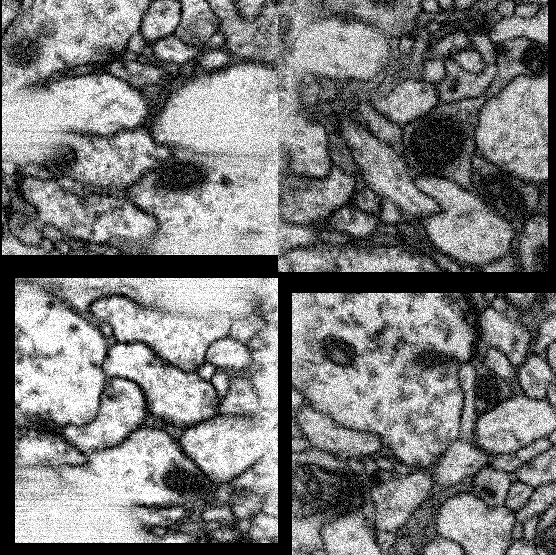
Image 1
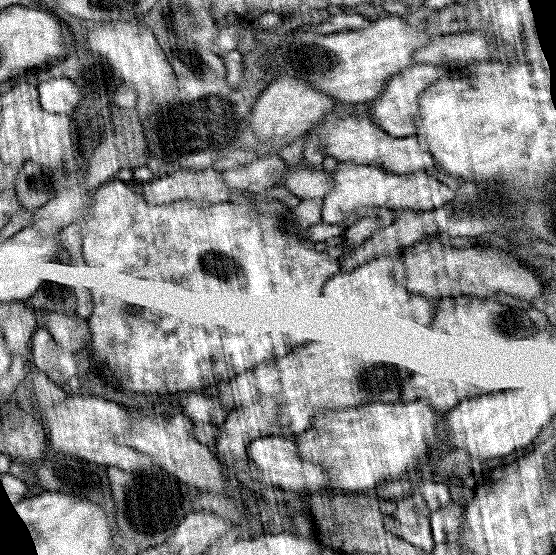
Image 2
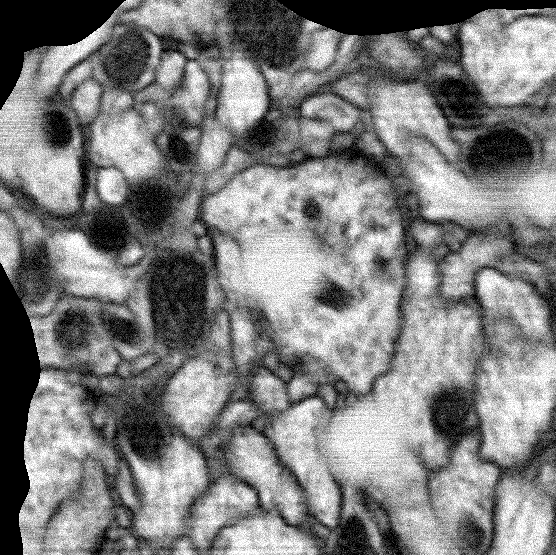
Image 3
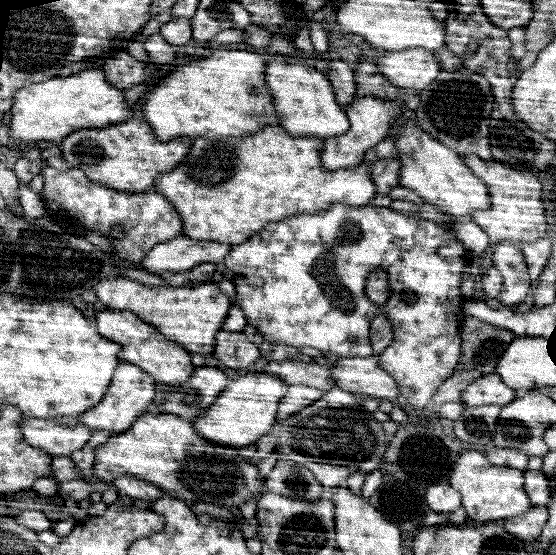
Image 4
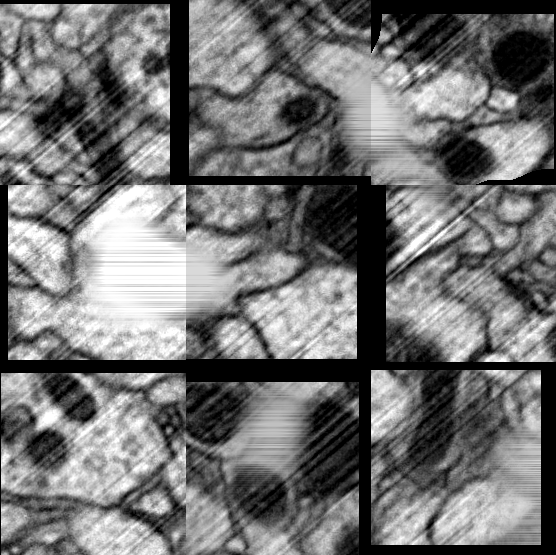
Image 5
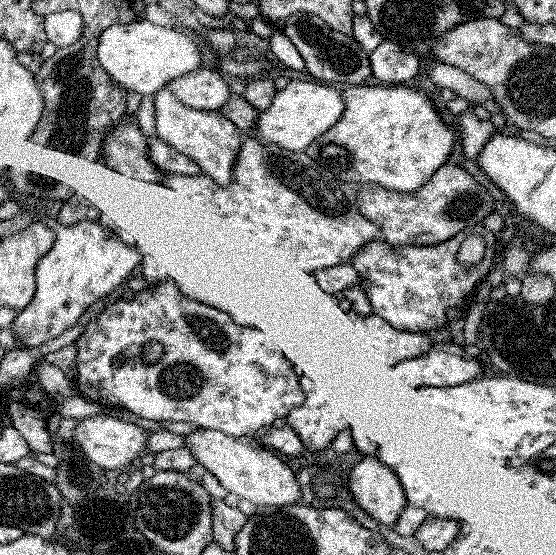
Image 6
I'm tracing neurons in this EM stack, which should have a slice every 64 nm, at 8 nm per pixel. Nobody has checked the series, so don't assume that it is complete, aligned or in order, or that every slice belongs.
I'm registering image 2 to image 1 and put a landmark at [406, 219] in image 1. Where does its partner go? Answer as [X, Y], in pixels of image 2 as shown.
[158, 424]

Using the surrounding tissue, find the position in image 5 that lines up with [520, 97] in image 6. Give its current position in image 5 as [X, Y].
[344, 5]

